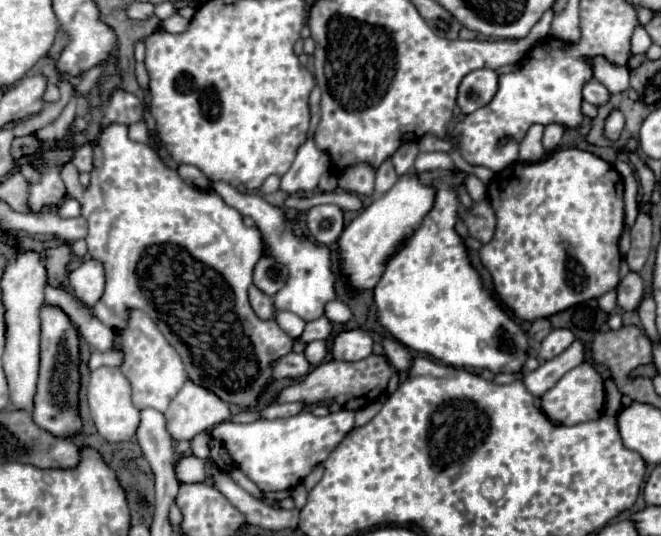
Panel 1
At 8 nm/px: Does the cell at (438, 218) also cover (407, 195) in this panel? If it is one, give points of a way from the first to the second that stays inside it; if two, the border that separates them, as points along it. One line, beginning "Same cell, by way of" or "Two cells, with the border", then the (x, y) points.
Two cells, with the border (418, 228), (420, 228), (421, 223), (424, 222), (424, 218), (429, 214), (429, 211), (432, 211), (433, 201), (436, 199), (437, 193)

